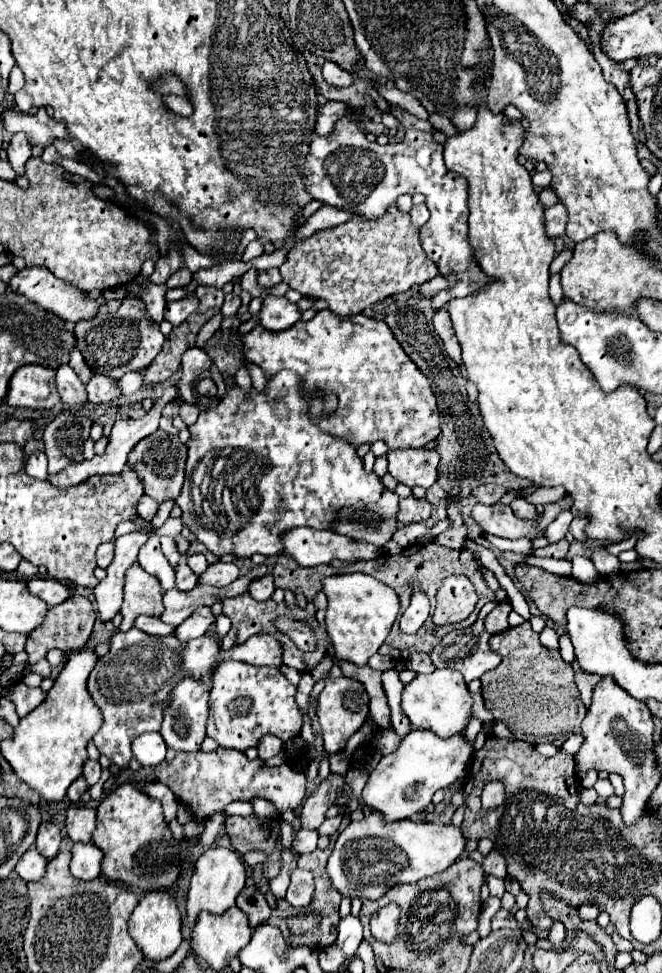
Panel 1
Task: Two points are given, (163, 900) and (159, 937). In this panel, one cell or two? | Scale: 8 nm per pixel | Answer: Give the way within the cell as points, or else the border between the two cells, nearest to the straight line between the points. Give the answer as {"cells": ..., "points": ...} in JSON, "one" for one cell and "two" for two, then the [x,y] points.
{"cells":"one","points":[[165,919]]}

